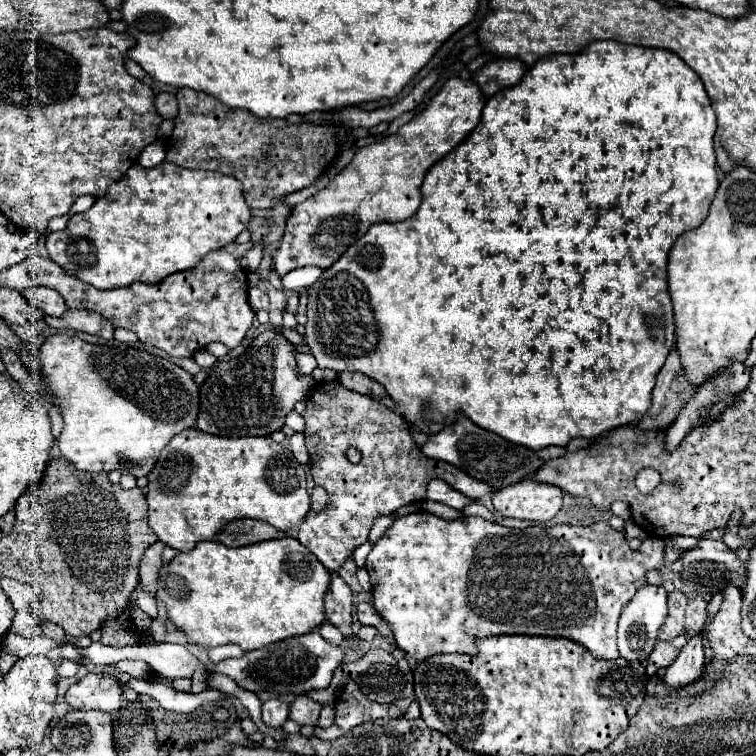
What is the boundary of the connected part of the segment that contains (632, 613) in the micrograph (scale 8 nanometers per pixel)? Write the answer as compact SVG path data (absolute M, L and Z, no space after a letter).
M647 584L645 588L637 590L635 596L631 598L631 602L623 608L621 616L619 616L619 632L617 632L617 644L619 644L619 654L621 658L633 662L641 662L645 664L655 642L657 642L657 630L661 628L661 624L665 622L667 616L667 592L663 586L651 586Z

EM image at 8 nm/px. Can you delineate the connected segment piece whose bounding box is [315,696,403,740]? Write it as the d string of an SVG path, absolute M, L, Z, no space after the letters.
M349 696L347 702L345 698L339 698L339 702L335 702L333 726L315 728L315 736L321 740L335 740L347 734L351 728L377 718L403 718L403 712L395 704L375 704L375 702L367 702L367 698L355 698L355 696Z

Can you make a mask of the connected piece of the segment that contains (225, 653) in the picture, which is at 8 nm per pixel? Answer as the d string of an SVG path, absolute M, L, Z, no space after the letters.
M217 646L207 650L207 656L209 656L209 660L211 660L213 664L231 658L231 656L237 656L237 658L239 658L241 654L243 654L243 652L239 650L239 646Z

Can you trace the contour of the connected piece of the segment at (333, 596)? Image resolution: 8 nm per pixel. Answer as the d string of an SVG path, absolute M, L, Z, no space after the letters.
M333 574L331 578L331 588L329 588L329 594L325 596L325 612L327 612L327 620L343 632L345 644L361 644L359 638L351 636L353 598L351 598L349 586L343 582L339 574Z

